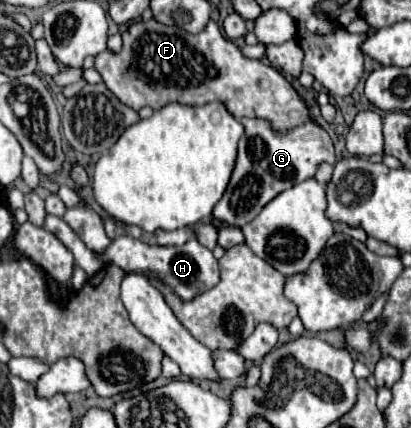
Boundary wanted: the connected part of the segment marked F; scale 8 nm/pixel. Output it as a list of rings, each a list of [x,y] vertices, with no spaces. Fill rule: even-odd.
[[[155,19],[133,23],[123,31],[121,53],[99,53],[95,69],[101,73],[107,89],[135,111],[145,105],[161,109],[173,101],[185,105],[223,101],[237,119],[267,119],[275,131],[291,131],[291,127],[311,121],[309,107],[291,83],[277,69],[243,57],[239,47],[221,35],[215,19],[209,19],[207,27],[197,35],[161,25]]]

